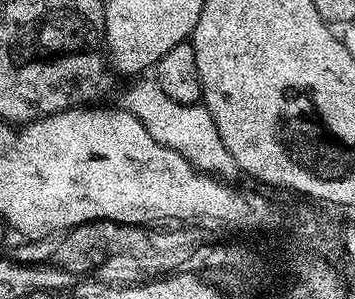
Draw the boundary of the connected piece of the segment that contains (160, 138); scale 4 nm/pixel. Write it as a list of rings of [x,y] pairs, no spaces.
[[[146,79],[135,80],[138,81],[135,85],[130,85],[123,91],[120,105],[132,115],[136,115],[136,119],[140,119],[144,127],[148,127],[148,135],[152,135],[156,143],[184,155],[184,159],[188,159],[188,163],[200,173],[219,179],[234,179],[230,177],[239,176],[238,164],[229,154],[228,147],[224,147],[224,139],[220,139],[220,131],[216,131],[216,123],[205,105],[176,103],[168,99],[164,91],[160,91],[157,80],[142,80]]]

